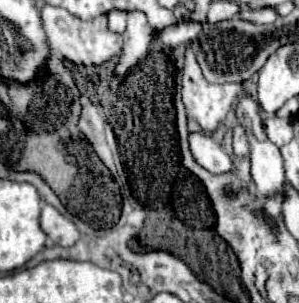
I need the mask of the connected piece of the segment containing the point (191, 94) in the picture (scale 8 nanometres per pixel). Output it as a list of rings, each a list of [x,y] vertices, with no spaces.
[[[190,45],[186,46],[185,72],[183,72],[183,104],[187,116],[197,120],[205,130],[217,130],[225,122],[235,100],[245,94],[243,84],[209,84],[203,80],[201,68]]]

